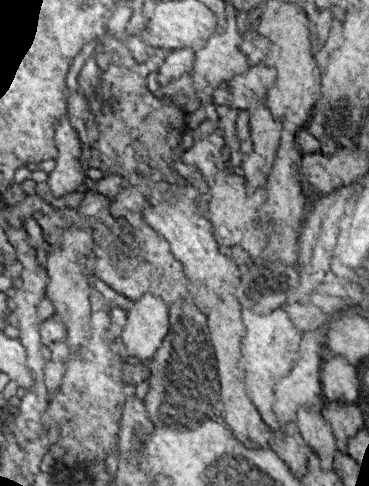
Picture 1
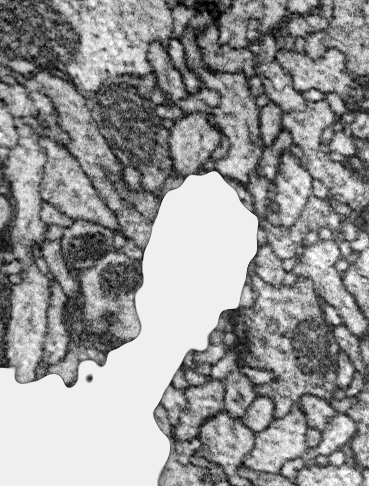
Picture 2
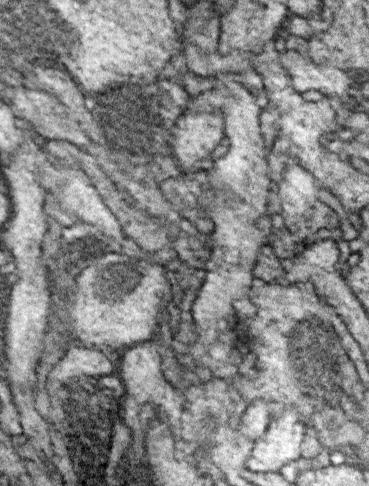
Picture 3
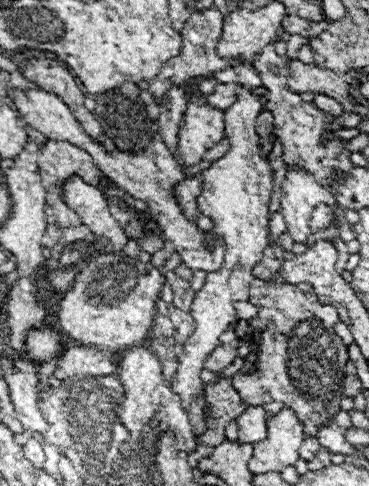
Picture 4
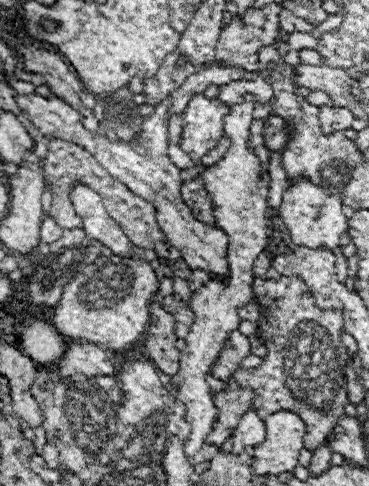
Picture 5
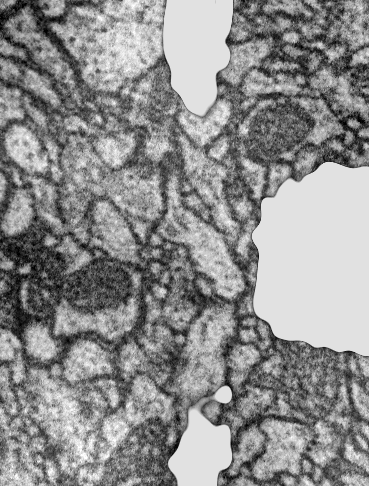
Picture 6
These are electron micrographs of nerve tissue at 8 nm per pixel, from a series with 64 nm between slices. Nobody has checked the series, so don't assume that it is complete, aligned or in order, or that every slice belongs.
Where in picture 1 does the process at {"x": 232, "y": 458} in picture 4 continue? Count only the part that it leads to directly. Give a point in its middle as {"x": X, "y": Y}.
{"x": 214, "y": 64}

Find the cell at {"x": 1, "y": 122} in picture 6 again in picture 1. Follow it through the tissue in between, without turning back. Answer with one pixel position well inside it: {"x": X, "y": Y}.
{"x": 319, "y": 484}

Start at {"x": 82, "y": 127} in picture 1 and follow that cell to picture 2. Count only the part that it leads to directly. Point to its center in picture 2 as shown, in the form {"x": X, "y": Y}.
{"x": 349, "y": 344}

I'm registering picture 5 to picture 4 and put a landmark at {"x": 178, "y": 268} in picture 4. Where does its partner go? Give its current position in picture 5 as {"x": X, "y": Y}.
{"x": 178, "y": 268}

